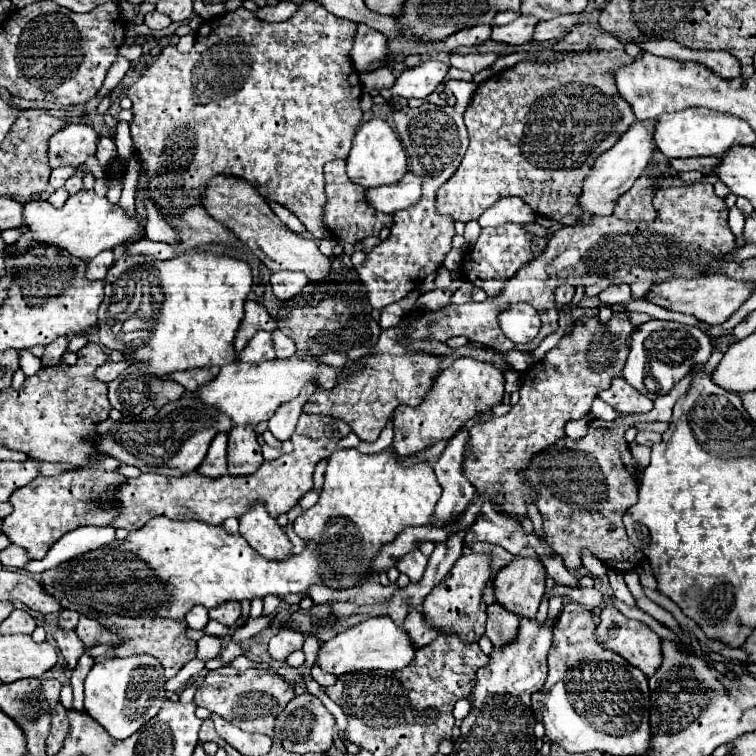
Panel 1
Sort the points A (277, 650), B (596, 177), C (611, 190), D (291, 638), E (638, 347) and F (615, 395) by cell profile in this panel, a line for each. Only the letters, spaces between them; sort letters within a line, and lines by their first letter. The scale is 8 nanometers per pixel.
A D
B C
E
F

